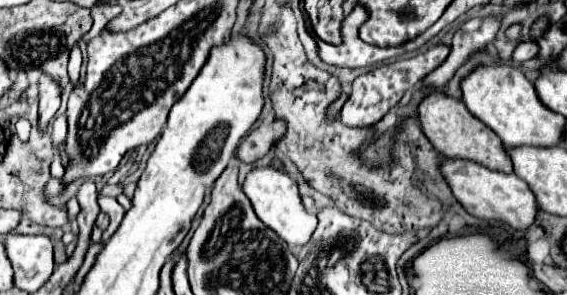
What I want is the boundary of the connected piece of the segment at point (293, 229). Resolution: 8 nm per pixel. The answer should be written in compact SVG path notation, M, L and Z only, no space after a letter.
M258 167L248 173L242 189L244 189L246 197L250 199L258 219L266 227L270 227L274 233L278 233L292 249L300 249L302 245L306 245L312 239L318 217L304 209L300 193L298 193L298 185L292 177L288 177L286 173L280 173L272 167Z

